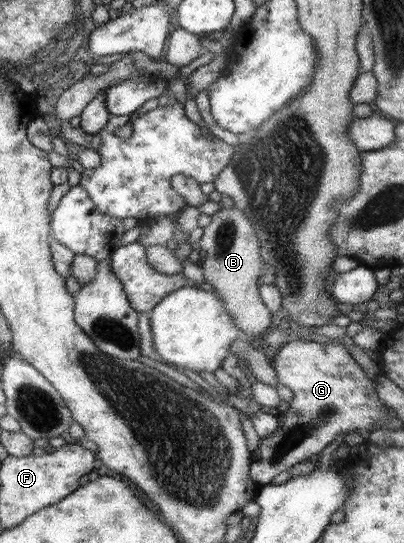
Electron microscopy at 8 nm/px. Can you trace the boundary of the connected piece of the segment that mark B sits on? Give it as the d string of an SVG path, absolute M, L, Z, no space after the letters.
M223 200L218 203L219 210L210 215L210 223L202 229L202 237L198 241L201 251L199 267L202 269L204 282L214 288L215 295L222 300L224 310L232 318L232 324L240 330L250 344L256 345L262 334L269 330L271 313L264 306L259 295L259 272L265 269L259 258L258 240L252 230L248 218L234 208L234 204Z

